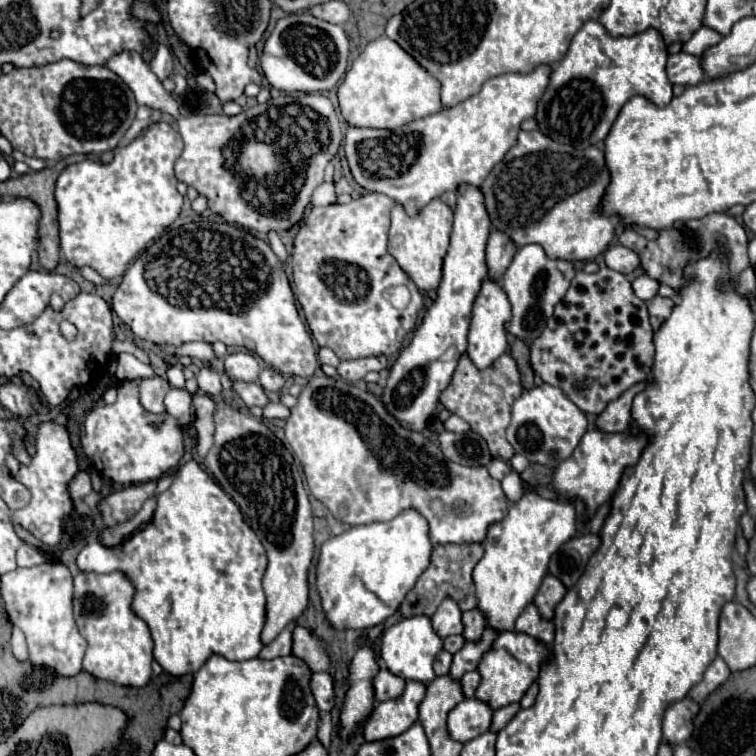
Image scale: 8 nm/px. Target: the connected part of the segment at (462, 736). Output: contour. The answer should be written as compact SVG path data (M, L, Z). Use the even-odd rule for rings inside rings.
M464 698L448 716L448 732L454 740L460 740L464 744L490 730L492 714L494 710L488 702L482 702L478 698Z

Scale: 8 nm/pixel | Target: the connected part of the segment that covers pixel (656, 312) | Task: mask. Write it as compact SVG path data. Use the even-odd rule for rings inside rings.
M654 296L652 300L646 302L646 306L648 306L648 312L650 312L650 324L652 324L654 332L658 332L658 326L662 326L662 322L666 322L666 318L670 316L674 302L670 298Z

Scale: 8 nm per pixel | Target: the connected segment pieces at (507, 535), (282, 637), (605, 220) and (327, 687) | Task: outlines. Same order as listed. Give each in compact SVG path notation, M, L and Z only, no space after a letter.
M530 464L520 478L526 486L526 494L510 506L508 516L492 524L484 546L484 556L474 568L474 584L478 596L478 608L486 614L488 626L496 630L512 630L520 612L534 600L534 594L548 572L550 556L576 534L576 508L574 500L550 500L542 498L536 488L548 488L554 468L542 464Z
M290 622L286 630L282 630L270 644L266 644L260 652L260 658L270 660L276 656L288 656L292 652L292 630L296 628L296 622Z
M540 130L520 132L518 144L494 166L480 190L486 198L490 222L504 230L514 244L540 244L550 258L594 260L600 256L620 224L616 214L602 212L602 198L610 184L604 152L596 146L576 150L546 138Z
M318 672L318 674L312 674L312 694L316 698L316 704L322 712L330 712L334 702L336 702L336 696L334 696L334 682L332 682L332 676L328 672Z

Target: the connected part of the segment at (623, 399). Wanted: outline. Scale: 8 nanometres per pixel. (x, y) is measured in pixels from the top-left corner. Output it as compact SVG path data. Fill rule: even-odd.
M650 378L628 388L618 400L610 402L608 408L598 416L596 426L602 432L626 432L632 426L632 400L638 392L642 392L650 384Z

